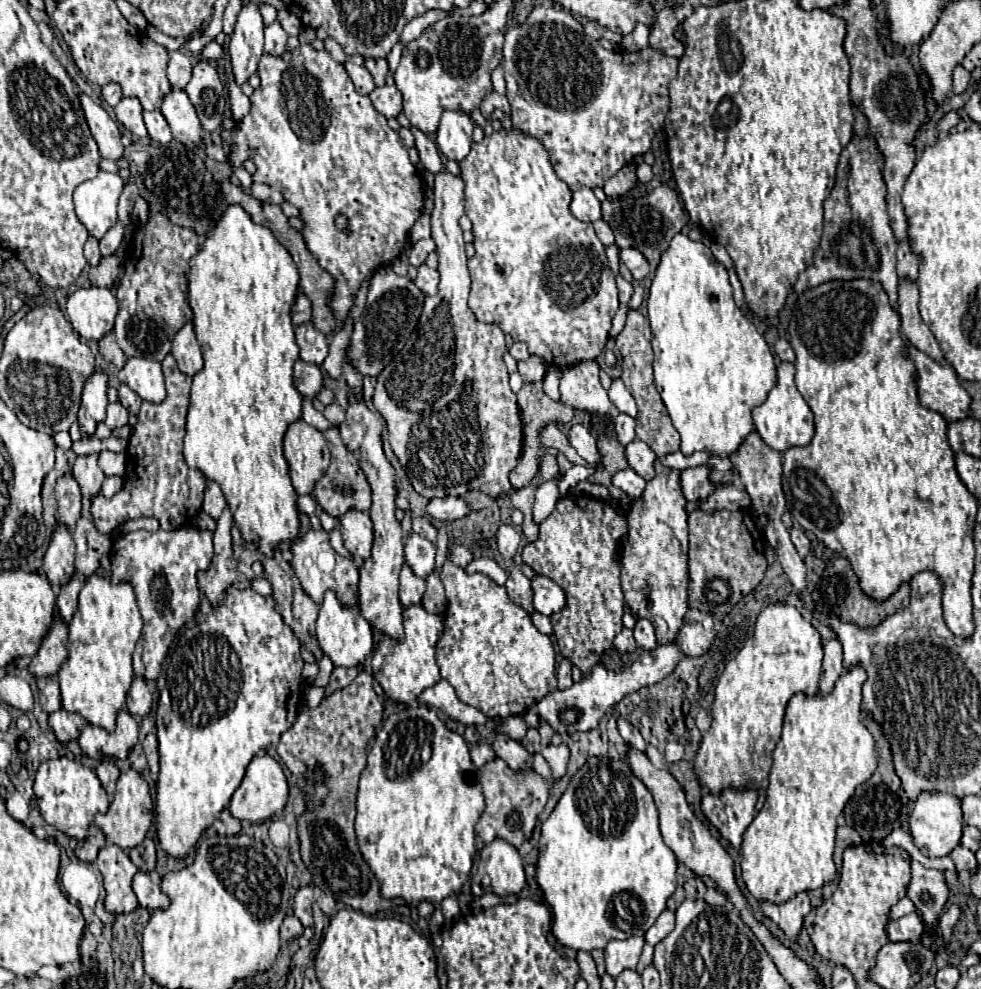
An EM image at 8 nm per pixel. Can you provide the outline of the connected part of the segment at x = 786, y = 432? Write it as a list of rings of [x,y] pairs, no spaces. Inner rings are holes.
[[[782,363],[778,367],[776,387],[768,393],[768,399],[762,405],[754,407],[754,411],[752,411],[758,435],[762,437],[762,441],[768,447],[772,447],[776,451],[786,451],[790,447],[804,447],[814,437],[814,413],[808,407],[808,403],[804,401],[804,397],[800,395],[800,391],[796,389],[794,373],[796,373],[796,369],[792,363]]]

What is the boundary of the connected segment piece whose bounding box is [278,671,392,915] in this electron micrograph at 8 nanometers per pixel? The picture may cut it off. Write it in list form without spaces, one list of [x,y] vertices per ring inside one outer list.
[[[360,671],[348,687],[322,699],[318,707],[300,713],[294,725],[282,733],[278,743],[278,755],[288,765],[288,769],[298,775],[298,785],[304,793],[308,789],[304,779],[306,769],[314,769],[318,763],[328,775],[326,783],[330,793],[322,807],[306,809],[304,817],[298,821],[302,861],[312,875],[312,883],[350,907],[354,907],[356,897],[356,905],[370,915],[392,907],[392,901],[380,895],[380,885],[364,861],[354,833],[356,791],[358,777],[366,767],[366,743],[374,735],[376,725],[382,723],[382,703],[374,693],[372,681],[372,675]]]

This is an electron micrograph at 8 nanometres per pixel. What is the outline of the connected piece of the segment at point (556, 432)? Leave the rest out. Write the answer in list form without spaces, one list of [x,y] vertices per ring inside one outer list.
[[[548,425],[548,427],[540,433],[540,441],[542,441],[544,447],[556,447],[556,449],[558,449],[570,463],[586,465],[586,461],[574,453],[574,449],[570,447],[568,439],[560,433],[560,429],[558,429],[556,425]]]

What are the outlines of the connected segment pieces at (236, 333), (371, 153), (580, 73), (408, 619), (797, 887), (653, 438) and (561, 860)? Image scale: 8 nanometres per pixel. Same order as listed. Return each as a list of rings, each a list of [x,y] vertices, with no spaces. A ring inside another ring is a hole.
[[[230,205],[226,209],[226,213],[222,215],[222,219],[216,223],[214,229],[210,229],[204,247],[200,249],[198,255],[192,257],[190,261],[190,275],[188,275],[188,299],[190,299],[190,307],[194,311],[194,331],[198,337],[198,343],[202,347],[202,355],[204,355],[204,367],[202,371],[198,371],[192,379],[192,389],[190,389],[190,405],[188,405],[188,417],[186,417],[186,437],[184,437],[184,459],[192,469],[198,469],[206,475],[206,479],[212,479],[220,485],[220,489],[226,495],[228,507],[232,511],[234,517],[234,525],[240,529],[244,541],[250,541],[256,545],[258,551],[262,551],[262,555],[272,557],[274,549],[284,543],[284,541],[294,541],[298,537],[300,531],[300,519],[298,519],[298,507],[296,507],[296,499],[298,493],[290,483],[290,475],[288,475],[288,463],[284,459],[282,453],[282,437],[288,429],[290,423],[298,421],[302,417],[302,395],[296,391],[294,383],[292,383],[292,365],[298,359],[298,345],[294,341],[294,327],[290,323],[290,307],[296,299],[298,293],[298,269],[290,257],[290,253],[276,241],[276,237],[272,235],[270,229],[256,225],[250,215],[240,207],[240,205]]]
[[[300,45],[298,49],[294,49],[294,51],[284,51],[284,53],[278,55],[278,57],[262,55],[260,65],[258,65],[258,77],[260,77],[262,83],[260,83],[260,87],[254,91],[254,95],[250,97],[250,101],[252,101],[250,113],[248,113],[242,121],[234,121],[232,115],[228,115],[228,117],[224,119],[224,129],[222,129],[222,141],[224,141],[224,143],[222,143],[222,147],[224,147],[224,149],[230,149],[230,163],[236,165],[236,167],[242,167],[242,161],[244,161],[244,159],[252,159],[254,165],[256,165],[256,171],[252,173],[252,181],[254,181],[254,183],[264,183],[264,185],[270,185],[270,187],[278,189],[278,191],[282,193],[282,197],[284,197],[290,205],[298,207],[300,219],[304,221],[304,227],[300,229],[300,233],[302,233],[302,237],[304,237],[304,241],[306,241],[306,247],[308,247],[308,251],[316,257],[316,261],[320,263],[320,267],[322,267],[324,271],[328,271],[328,273],[332,275],[332,279],[334,279],[334,289],[332,289],[332,297],[330,297],[330,309],[332,309],[332,313],[334,313],[334,317],[336,317],[336,323],[338,323],[336,331],[340,331],[340,329],[344,327],[346,317],[350,315],[350,309],[354,307],[356,291],[360,289],[360,285],[372,277],[372,271],[374,271],[376,267],[380,267],[380,265],[390,265],[396,257],[400,257],[400,253],[402,253],[402,249],[404,249],[404,245],[406,245],[406,239],[408,239],[408,233],[410,233],[412,225],[414,225],[414,223],[418,221],[418,217],[422,215],[422,203],[424,203],[422,179],[416,175],[416,167],[410,163],[408,151],[404,149],[404,145],[402,145],[398,133],[392,131],[392,129],[388,127],[386,117],[380,115],[380,113],[374,109],[374,105],[370,103],[370,97],[362,97],[362,95],[354,89],[354,85],[352,85],[352,81],[350,81],[350,77],[348,77],[348,73],[346,73],[346,69],[344,69],[340,63],[336,63],[324,49],[322,49],[322,51],[316,51],[316,49],[310,47],[310,45]],[[340,213],[348,219],[348,231],[336,229],[336,215],[340,215]]]
[[[554,5],[534,7],[526,23],[506,31],[504,41],[504,77],[514,79],[518,87],[506,87],[506,97],[512,107],[512,127],[538,139],[550,155],[556,175],[578,191],[580,187],[602,187],[616,171],[630,163],[636,155],[650,151],[650,141],[656,129],[664,125],[670,111],[668,83],[676,77],[678,59],[666,57],[650,47],[626,53],[620,49],[606,51],[596,39],[584,33],[584,27]]]
[[[414,605],[404,609],[402,617],[406,629],[404,641],[382,639],[372,655],[372,669],[374,679],[380,683],[380,687],[392,701],[410,703],[418,699],[424,689],[432,687],[442,679],[436,663],[436,643],[442,637],[442,615],[430,615],[422,605]]]
[[[854,667],[840,675],[832,693],[814,697],[794,695],[786,707],[782,735],[772,753],[774,763],[770,767],[766,803],[742,835],[742,879],[750,895],[754,895],[758,901],[786,903],[802,891],[820,889],[836,875],[836,865],[832,861],[836,819],[842,813],[848,799],[854,795],[856,787],[868,781],[876,769],[874,739],[860,721],[864,681],[866,671],[862,667]]]
[[[630,309],[626,325],[620,331],[620,335],[616,337],[616,347],[620,349],[620,353],[624,357],[622,381],[638,405],[636,437],[642,439],[644,443],[648,443],[656,455],[666,455],[666,453],[674,453],[680,449],[680,435],[674,429],[670,415],[668,415],[668,411],[666,411],[666,407],[664,407],[664,403],[662,403],[662,399],[654,387],[654,377],[652,377],[652,357],[654,355],[652,355],[650,339],[652,339],[652,333],[650,333],[648,319],[640,311]]]
[[[590,757],[572,777],[550,817],[542,823],[536,883],[554,915],[554,939],[574,951],[592,951],[604,949],[612,939],[644,935],[666,909],[666,899],[676,889],[676,867],[678,861],[660,835],[658,811],[644,783],[632,775],[622,759]]]

